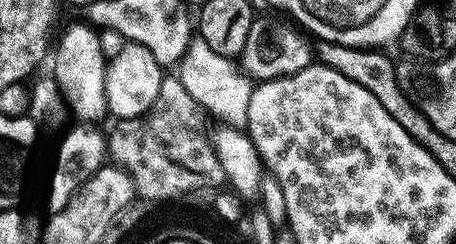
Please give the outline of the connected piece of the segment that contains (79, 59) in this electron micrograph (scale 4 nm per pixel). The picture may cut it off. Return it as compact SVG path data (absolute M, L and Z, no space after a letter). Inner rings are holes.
M90 23L75 24L67 29L59 40L59 45L54 45L53 60L55 56L55 69L53 75L59 84L63 99L70 111L80 116L80 121L95 122L104 115L107 109L107 66L108 60L103 57L99 32Z

